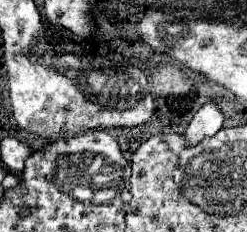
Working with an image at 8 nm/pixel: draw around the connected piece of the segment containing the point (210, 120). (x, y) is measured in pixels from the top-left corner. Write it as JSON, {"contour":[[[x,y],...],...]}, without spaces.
{"contour":[[[207,103],[203,105],[195,117],[191,119],[191,123],[187,125],[185,131],[185,145],[193,147],[197,143],[201,143],[205,137],[213,137],[223,125],[223,113],[215,103]]]}

